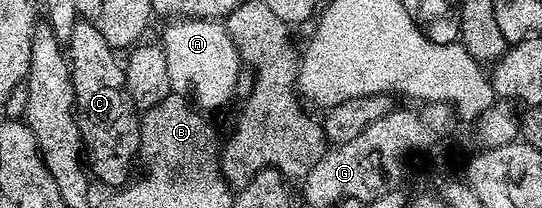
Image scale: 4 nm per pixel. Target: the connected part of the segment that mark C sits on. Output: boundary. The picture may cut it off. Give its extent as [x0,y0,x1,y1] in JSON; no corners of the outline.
[65,19,140,190]

